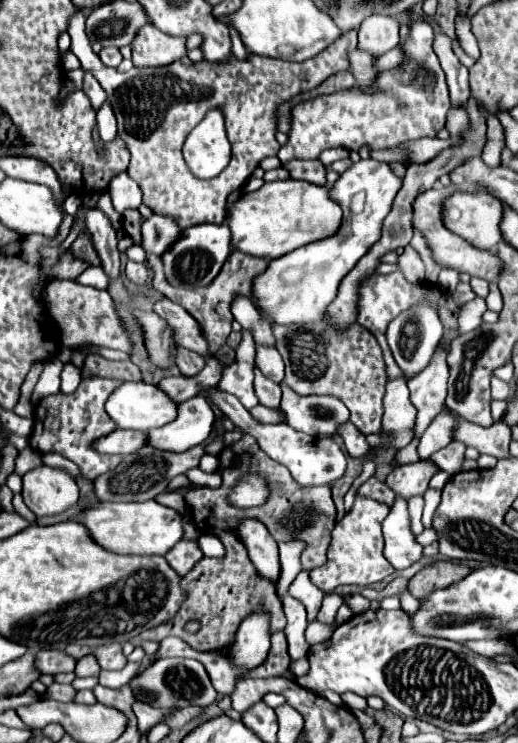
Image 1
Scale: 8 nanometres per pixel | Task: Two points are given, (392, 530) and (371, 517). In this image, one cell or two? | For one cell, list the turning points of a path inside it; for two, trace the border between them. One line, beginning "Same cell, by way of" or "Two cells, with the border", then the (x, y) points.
Two cells, with the border (390, 509), (387, 518), (382, 524), (384, 556), (397, 571)

